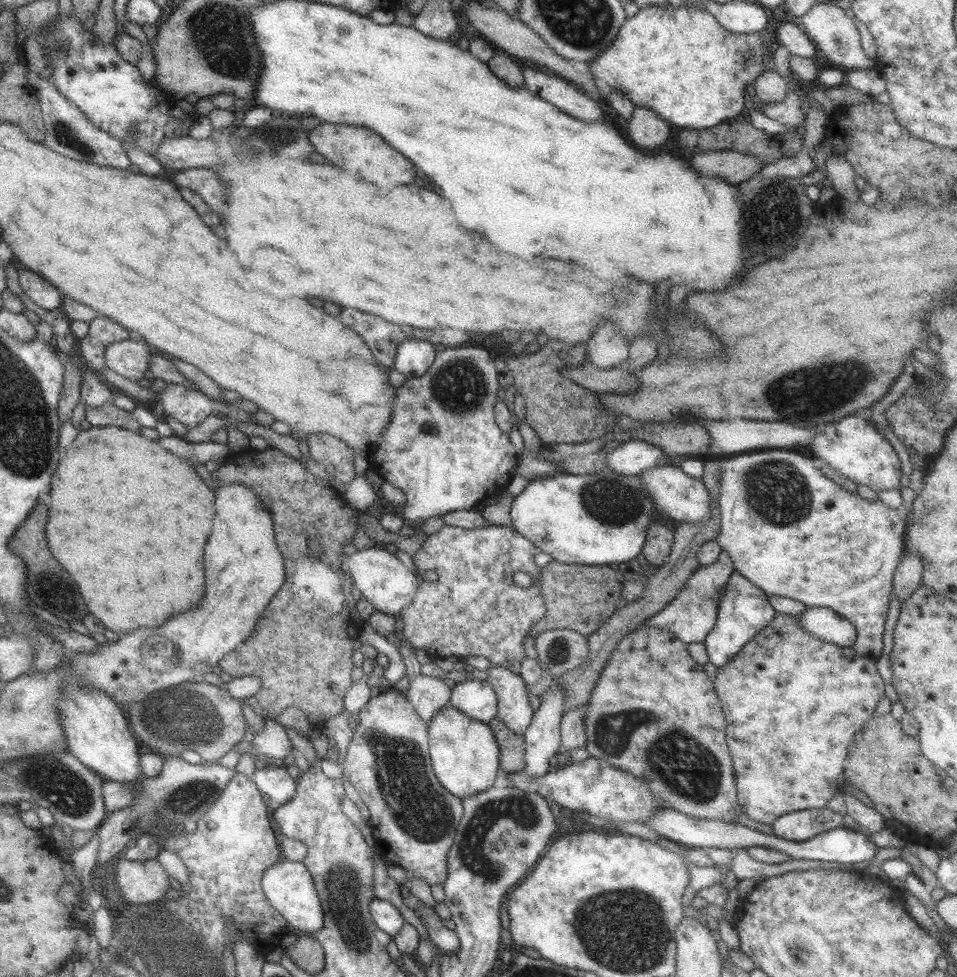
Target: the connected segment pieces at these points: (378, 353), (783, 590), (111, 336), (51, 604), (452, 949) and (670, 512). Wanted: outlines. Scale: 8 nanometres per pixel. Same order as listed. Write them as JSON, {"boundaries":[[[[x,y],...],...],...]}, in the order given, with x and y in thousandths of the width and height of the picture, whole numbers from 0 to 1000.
{"boundaries":[[[[356,317],[352,325],[354,325],[356,332],[363,334],[363,336],[367,336],[374,344],[377,344],[379,351],[386,355],[386,359],[388,359],[388,362],[392,365],[394,374],[405,377],[409,377],[412,373],[415,353],[423,348],[440,347],[448,349],[450,352],[463,352],[465,355],[478,355],[479,353],[484,352],[484,350],[488,350],[488,348],[490,348],[488,340],[480,340],[480,338],[465,338],[465,340],[457,342],[455,338],[450,338],[450,340],[448,340],[448,338],[438,338],[438,336],[427,336],[427,334],[424,333],[415,333],[402,330],[402,328],[394,325],[394,323],[388,323],[388,321],[381,321],[381,319],[373,319],[373,317]]],[[[798,460],[755,470],[751,476],[752,545],[748,555],[766,575],[767,583],[800,609],[821,610],[840,620],[864,621],[883,632],[894,645],[889,663],[913,677],[921,667],[923,637],[930,614],[932,590],[945,567],[947,538],[940,524],[918,511],[905,512],[881,502],[850,477],[850,469],[831,462]]],[[[102,322],[92,331],[92,342],[82,348],[82,360],[87,366],[87,373],[102,382],[110,376],[109,358],[112,353],[134,347],[135,340],[122,330],[110,323]]],[[[39,512],[34,524],[28,526],[28,530],[18,538],[13,551],[8,554],[7,560],[18,566],[26,576],[26,610],[37,620],[49,624],[64,635],[72,638],[74,635],[85,636],[91,628],[91,620],[87,612],[80,606],[80,598],[70,590],[70,585],[60,577],[60,573],[51,567],[47,557],[47,534],[49,534],[49,518]]],[[[418,905],[418,913],[421,924],[438,937],[438,941],[445,950],[447,960],[455,969],[473,980],[480,970],[480,961],[475,954],[463,947],[465,943],[457,938],[450,927],[441,924],[428,914],[427,910],[421,908],[420,905]]],[[[699,475],[682,477],[678,481],[668,483],[676,507],[684,517],[685,522],[695,524],[696,528],[711,534],[736,534],[743,528],[743,509],[732,490],[718,487],[710,478]]]]}

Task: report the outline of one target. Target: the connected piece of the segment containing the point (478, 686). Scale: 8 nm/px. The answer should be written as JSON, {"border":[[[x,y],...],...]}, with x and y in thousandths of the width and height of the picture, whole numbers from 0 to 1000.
{"border":[[[485,696],[471,704],[468,716],[486,733],[510,740],[518,733],[519,713],[509,696]]]}

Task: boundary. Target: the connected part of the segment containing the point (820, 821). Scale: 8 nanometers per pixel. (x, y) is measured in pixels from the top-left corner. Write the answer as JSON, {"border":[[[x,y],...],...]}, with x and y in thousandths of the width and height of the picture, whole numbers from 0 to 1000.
{"border":[[[863,826],[842,828],[814,835],[806,845],[810,856],[839,862],[858,852],[879,846],[880,836]]]}

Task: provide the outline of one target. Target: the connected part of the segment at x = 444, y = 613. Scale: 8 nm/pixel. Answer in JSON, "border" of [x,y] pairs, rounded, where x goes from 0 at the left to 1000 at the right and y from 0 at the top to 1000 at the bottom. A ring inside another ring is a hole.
{"border":[[[510,535],[503,540],[464,537],[456,547],[446,548],[428,571],[439,590],[439,596],[432,614],[417,626],[423,656],[432,664],[440,663],[452,673],[506,671],[514,681],[542,690],[542,680],[549,673],[544,657],[552,650],[555,639],[569,631],[567,611],[563,605],[564,581],[557,576],[560,565],[562,562],[553,553],[543,549],[535,539],[524,536]],[[446,583],[455,585],[455,596],[448,596],[450,588],[442,588]],[[540,584],[551,586],[559,597],[551,602],[539,600],[535,591],[536,585]]]}

